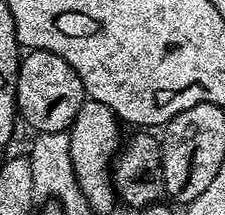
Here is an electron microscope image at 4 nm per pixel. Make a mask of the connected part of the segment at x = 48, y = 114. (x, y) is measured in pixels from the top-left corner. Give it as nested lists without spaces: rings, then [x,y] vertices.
[[[33,49],[21,56],[16,80],[16,112],[23,124],[25,121],[30,128],[37,129],[34,130],[37,134],[47,135],[67,130],[85,100],[82,79],[74,67],[66,63],[66,59],[41,49]]]

